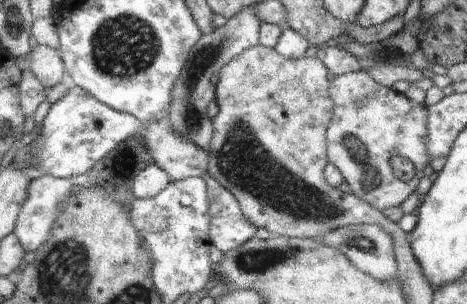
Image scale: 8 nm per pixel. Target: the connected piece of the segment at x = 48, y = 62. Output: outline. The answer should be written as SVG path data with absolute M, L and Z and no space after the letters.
M38 44L35 48L30 49L25 56L17 57L16 60L19 66L23 66L24 71L24 67L28 67L27 70L31 70L35 74L35 78L41 82L44 88L51 88L51 86L67 80L65 75L65 62L62 60L61 52L53 49L49 45Z

